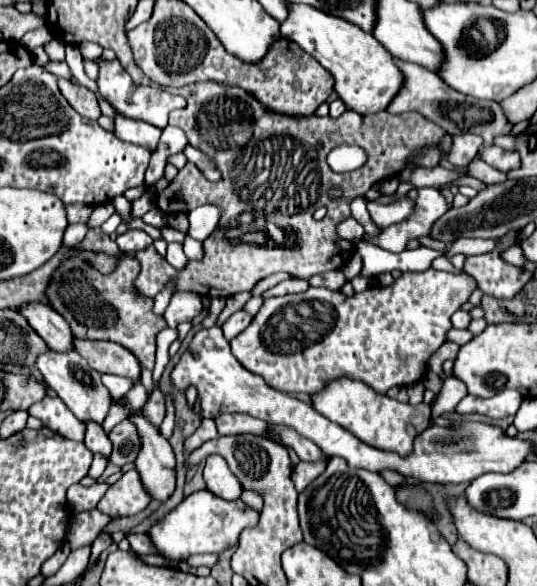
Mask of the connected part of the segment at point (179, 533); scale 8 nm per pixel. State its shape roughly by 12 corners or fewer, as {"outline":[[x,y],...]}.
{"outline":[[209,489],[185,497],[149,535],[163,555],[223,553],[259,511]]}

